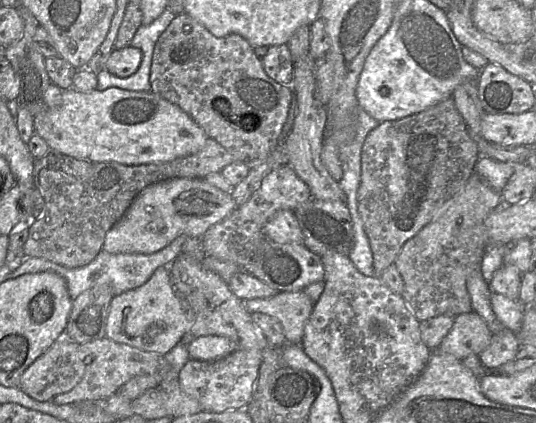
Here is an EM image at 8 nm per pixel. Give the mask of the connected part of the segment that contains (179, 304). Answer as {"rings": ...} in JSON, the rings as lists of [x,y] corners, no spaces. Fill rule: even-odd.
{"rings":[[[159,267],[142,286],[114,295],[110,301],[105,337],[140,350],[166,355],[181,340],[193,323],[194,314],[189,305],[180,300],[170,287],[168,267]]]}

